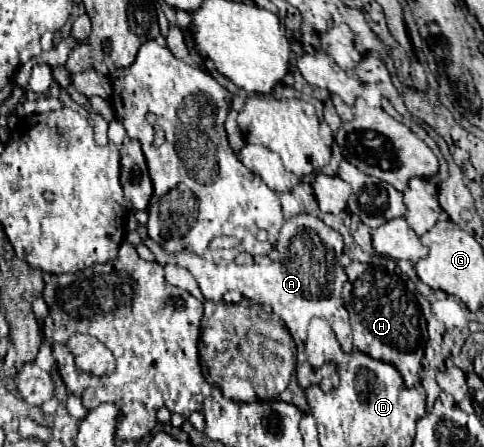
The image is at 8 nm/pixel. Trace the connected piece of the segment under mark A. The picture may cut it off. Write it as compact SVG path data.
M309 213L303 215L295 215L291 219L287 219L281 227L281 233L277 237L277 251L279 251L279 259L269 263L269 265L237 265L237 263L229 263L227 267L223 265L215 265L195 253L177 253L177 255L167 255L153 239L145 239L143 241L149 251L155 255L157 263L165 261L165 263L173 263L173 265L181 265L185 267L195 281L199 283L199 289L203 293L203 297L207 301L221 301L221 297L235 289L239 291L243 297L253 299L255 303L261 303L263 307L271 307L275 311L275 315L279 315L293 341L297 347L297 381L301 387L309 387L309 385L325 385L325 391L337 387L337 373L333 365L325 365L317 371L313 371L307 361L305 361L305 353L303 353L303 341L305 341L305 329L309 325L309 321L313 317L325 317L337 339L341 341L341 347L345 351L351 351L353 347L353 329L349 325L349 313L343 305L341 299L341 289L347 281L347 275L343 271L343 267L337 261L337 253L335 253L335 245L341 243L339 241L339 233L333 231L331 227L327 227L319 217L313 217Z

